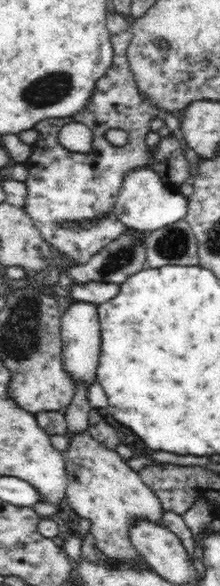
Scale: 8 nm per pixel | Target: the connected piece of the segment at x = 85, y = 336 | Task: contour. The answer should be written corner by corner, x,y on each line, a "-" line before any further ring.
77,301
61,314
61,339
63,366
73,382
93,384
97,380
96,372
101,353
101,330
98,305
92,302

